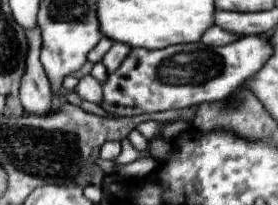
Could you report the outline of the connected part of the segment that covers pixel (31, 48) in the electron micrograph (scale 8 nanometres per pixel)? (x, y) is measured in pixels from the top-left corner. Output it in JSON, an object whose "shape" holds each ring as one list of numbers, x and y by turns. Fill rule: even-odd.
{"shape":[[34,27,34,31,26,31,28,37,28,57,26,57,26,71,22,77,20,87,20,103,28,113,50,113,52,107,52,89,50,81,46,77,46,71,40,63,40,27]]}

